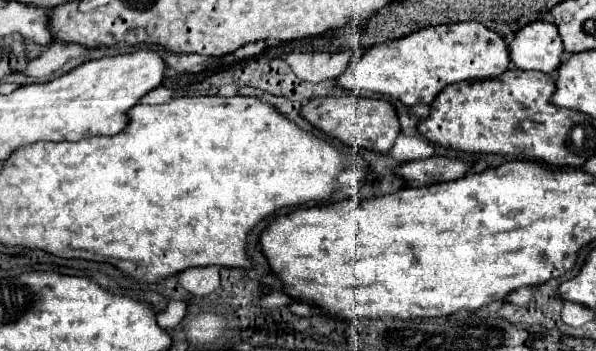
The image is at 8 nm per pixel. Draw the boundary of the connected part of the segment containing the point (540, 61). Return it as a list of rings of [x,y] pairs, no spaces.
[[[534,21],[530,25],[526,25],[524,29],[520,29],[514,37],[514,41],[510,43],[510,59],[518,69],[534,69],[534,71],[542,71],[552,75],[564,57],[564,43],[560,39],[560,33],[556,31],[556,25],[552,21]]]

